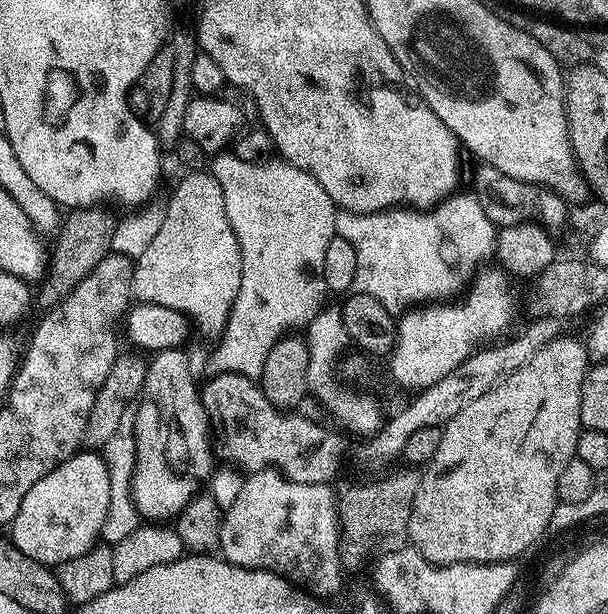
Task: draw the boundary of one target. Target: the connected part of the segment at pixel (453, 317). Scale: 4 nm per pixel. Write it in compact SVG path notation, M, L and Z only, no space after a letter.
M484 266L476 274L469 290L462 296L462 299L464 298L463 303L443 301L438 305L419 305L408 310L398 320L395 349L389 359L389 362L391 362L391 375L397 382L405 383L407 386L413 387L412 389L429 387L433 382L437 382L448 372L456 369L460 363L465 362L470 355L476 352L480 345L494 340L494 335L501 334L510 325L511 299L507 296L509 276L506 271L498 266L486 267Z

